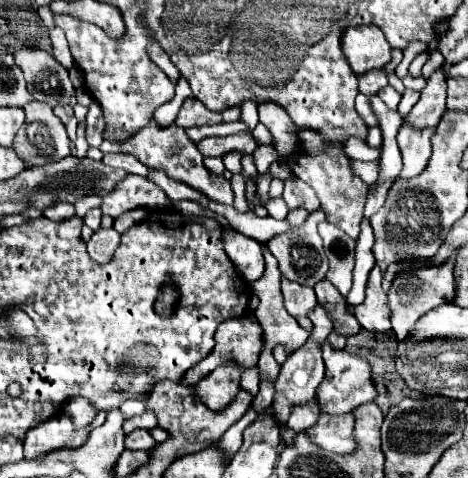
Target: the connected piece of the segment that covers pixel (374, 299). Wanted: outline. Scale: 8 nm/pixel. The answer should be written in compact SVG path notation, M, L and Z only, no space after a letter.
M374 265L374 269L370 271L368 285L366 285L366 299L362 305L358 305L354 309L354 315L356 315L358 323L368 331L382 333L382 331L390 329L386 293L382 289L382 273L380 273L378 265Z

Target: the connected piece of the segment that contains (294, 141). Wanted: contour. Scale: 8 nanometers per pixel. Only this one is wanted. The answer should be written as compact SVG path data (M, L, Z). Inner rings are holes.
M260 103L258 105L260 123L264 123L276 141L276 151L280 159L288 159L298 149L298 135L296 125L288 117L288 113L278 107L276 103ZM266 107L266 109L264 109Z

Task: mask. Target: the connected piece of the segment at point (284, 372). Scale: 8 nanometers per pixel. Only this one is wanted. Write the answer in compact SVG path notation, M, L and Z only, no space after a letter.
M320 305L310 313L310 321L314 323L314 329L312 329L308 341L306 341L298 351L294 351L294 353L286 359L286 363L282 365L282 369L280 369L280 373L278 373L278 379L276 379L276 395L274 395L272 409L274 409L276 419L278 419L280 423L284 423L284 421L290 417L292 407L304 405L304 403L308 403L308 401L314 397L316 385L320 385L320 381L322 381L322 377L324 377L322 343L326 341L328 333L332 331L332 321L328 319L326 311L324 311Z

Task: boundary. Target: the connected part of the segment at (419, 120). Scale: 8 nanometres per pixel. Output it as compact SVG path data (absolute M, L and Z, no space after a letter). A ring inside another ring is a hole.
M438 69L422 89L420 101L414 109L402 119L402 125L410 125L414 129L436 127L440 123L442 113L446 111L446 77Z

